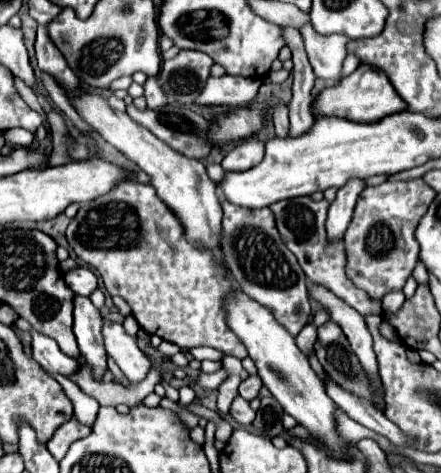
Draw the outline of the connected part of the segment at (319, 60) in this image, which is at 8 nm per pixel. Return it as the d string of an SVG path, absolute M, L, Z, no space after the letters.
M304 26L302 30L306 52L310 58L310 64L314 68L314 74L322 80L334 80L340 82L342 78L342 62L346 58L346 46L350 38L346 34L330 34L322 36L312 30L312 26Z

